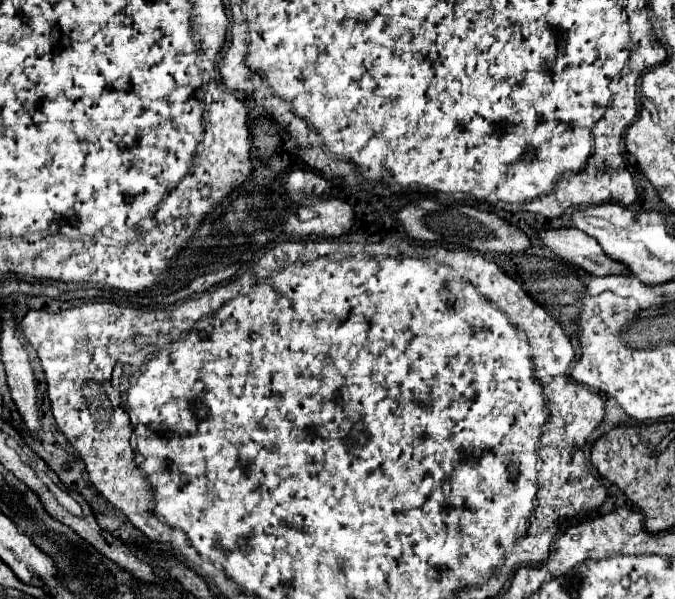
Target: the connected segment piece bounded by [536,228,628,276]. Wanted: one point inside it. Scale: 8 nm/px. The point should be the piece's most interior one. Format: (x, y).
(571, 245)

